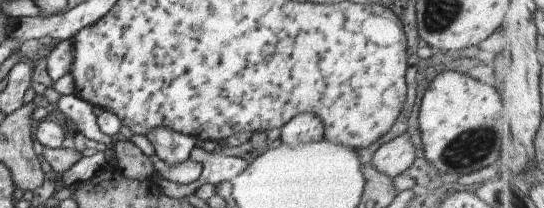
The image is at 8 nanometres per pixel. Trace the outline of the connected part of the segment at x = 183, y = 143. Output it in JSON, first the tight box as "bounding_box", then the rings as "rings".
{"bounding_box":[144,126,197,166],"rings":[[[162,126],[152,128],[150,132],[144,134],[144,137],[152,146],[154,156],[164,164],[168,164],[168,166],[174,166],[174,164],[188,159],[190,150],[197,144],[194,137],[180,134],[175,130],[166,129]]]}

